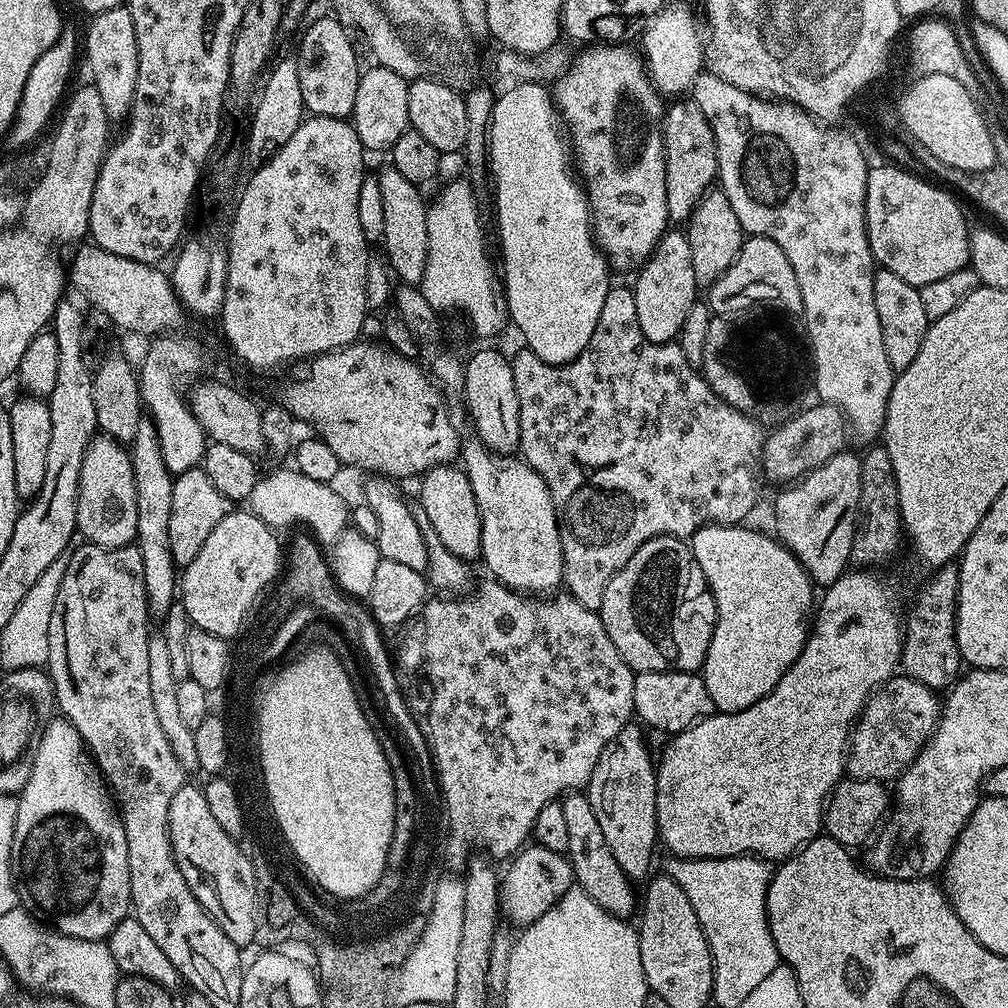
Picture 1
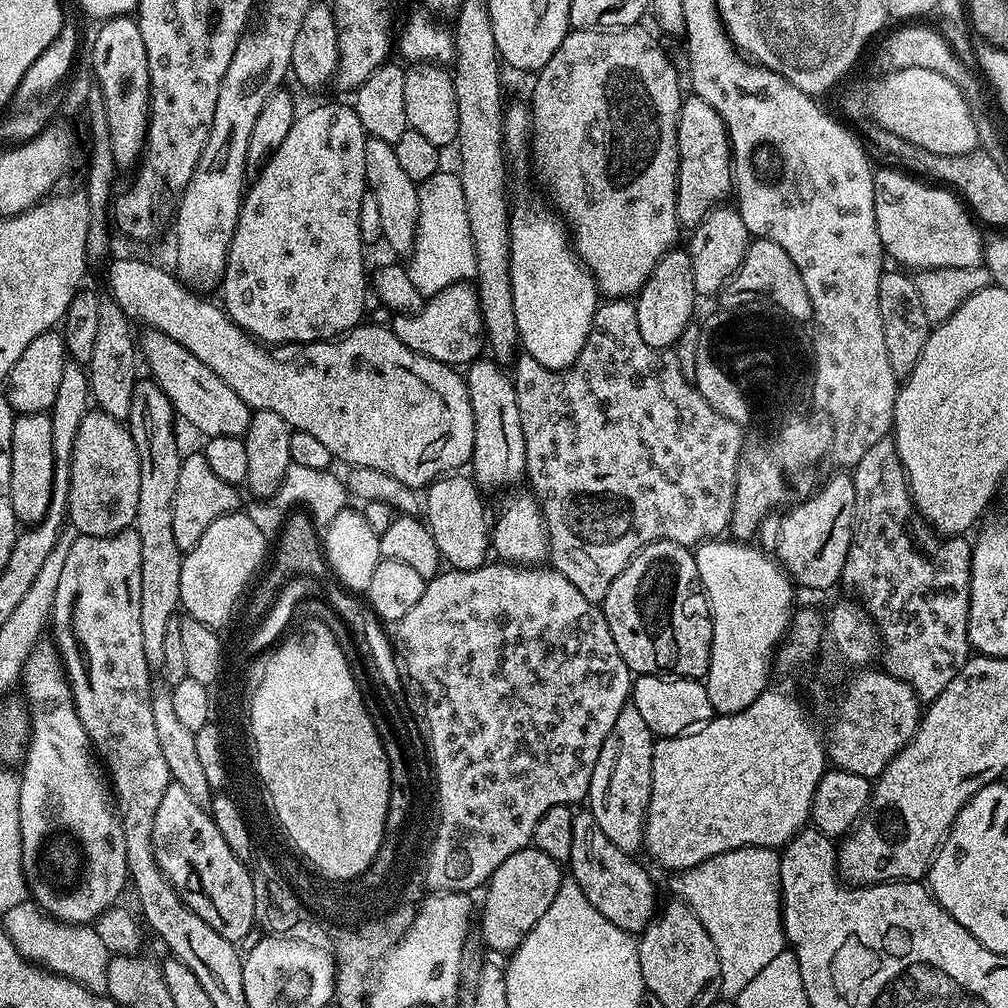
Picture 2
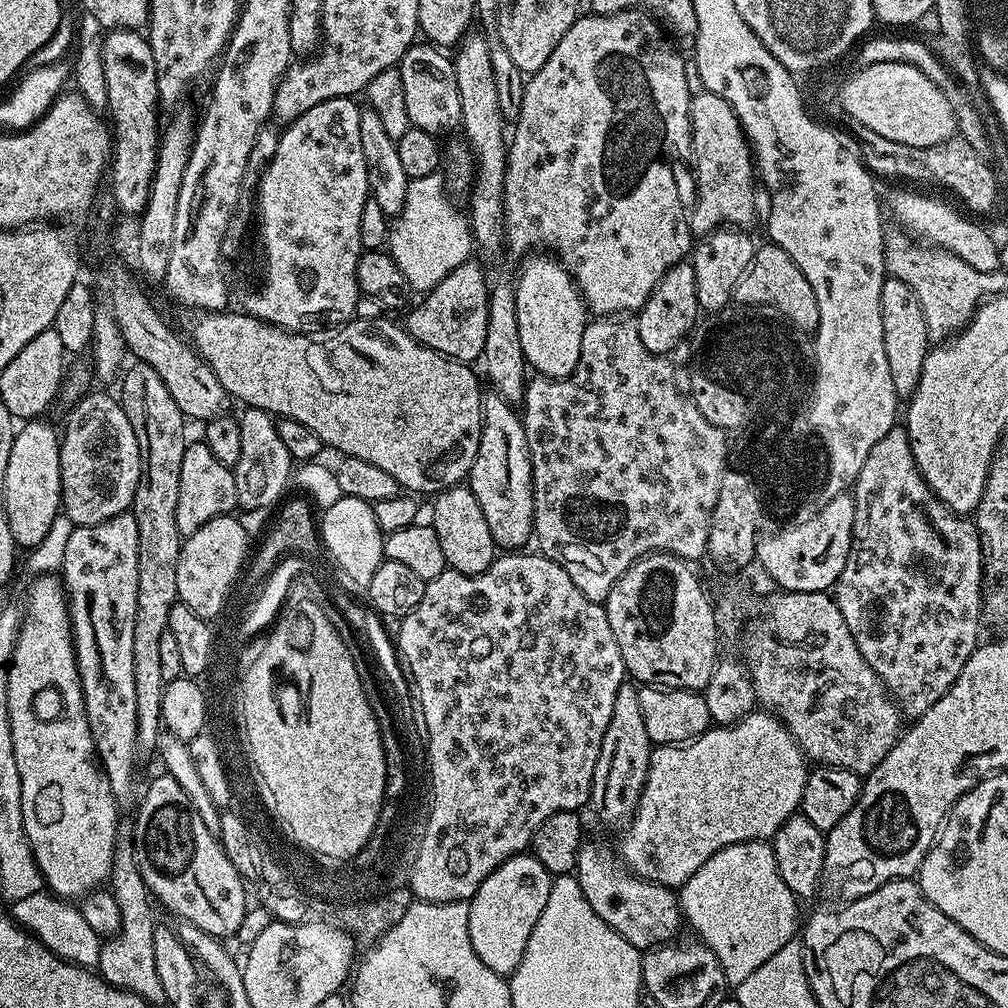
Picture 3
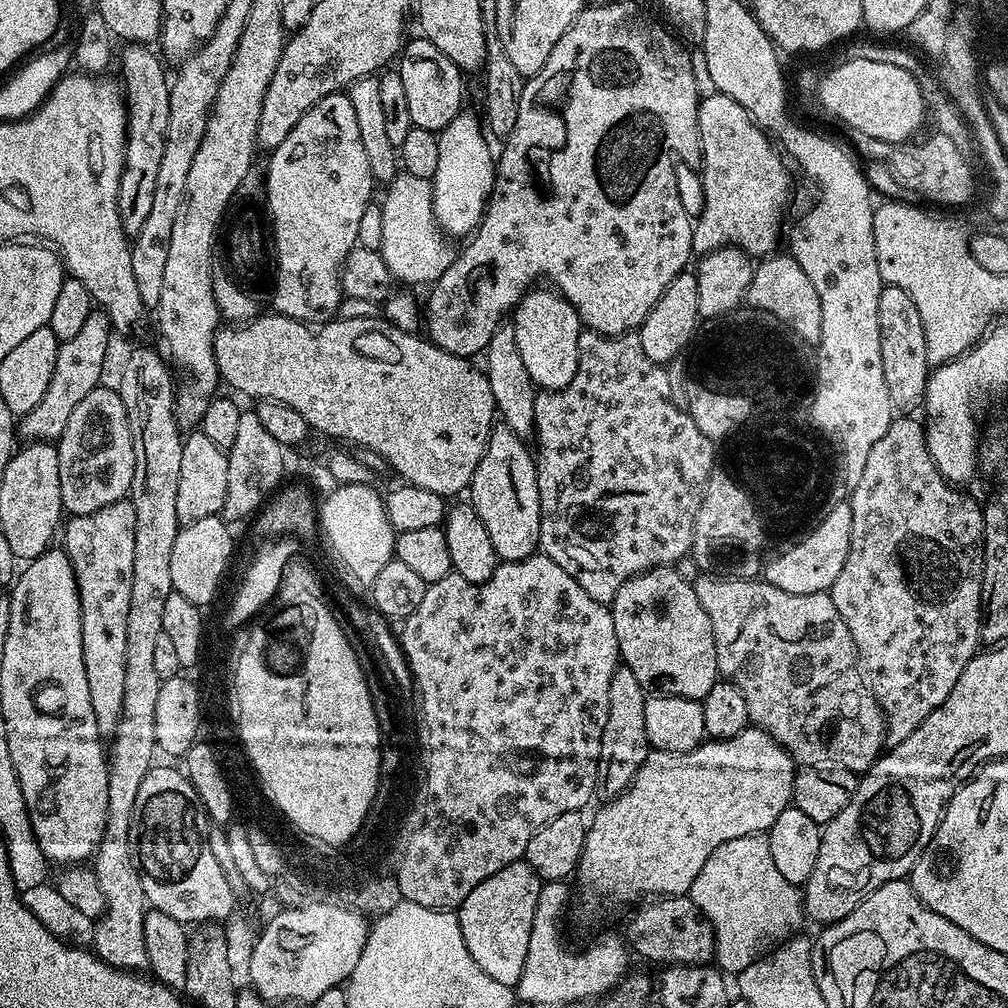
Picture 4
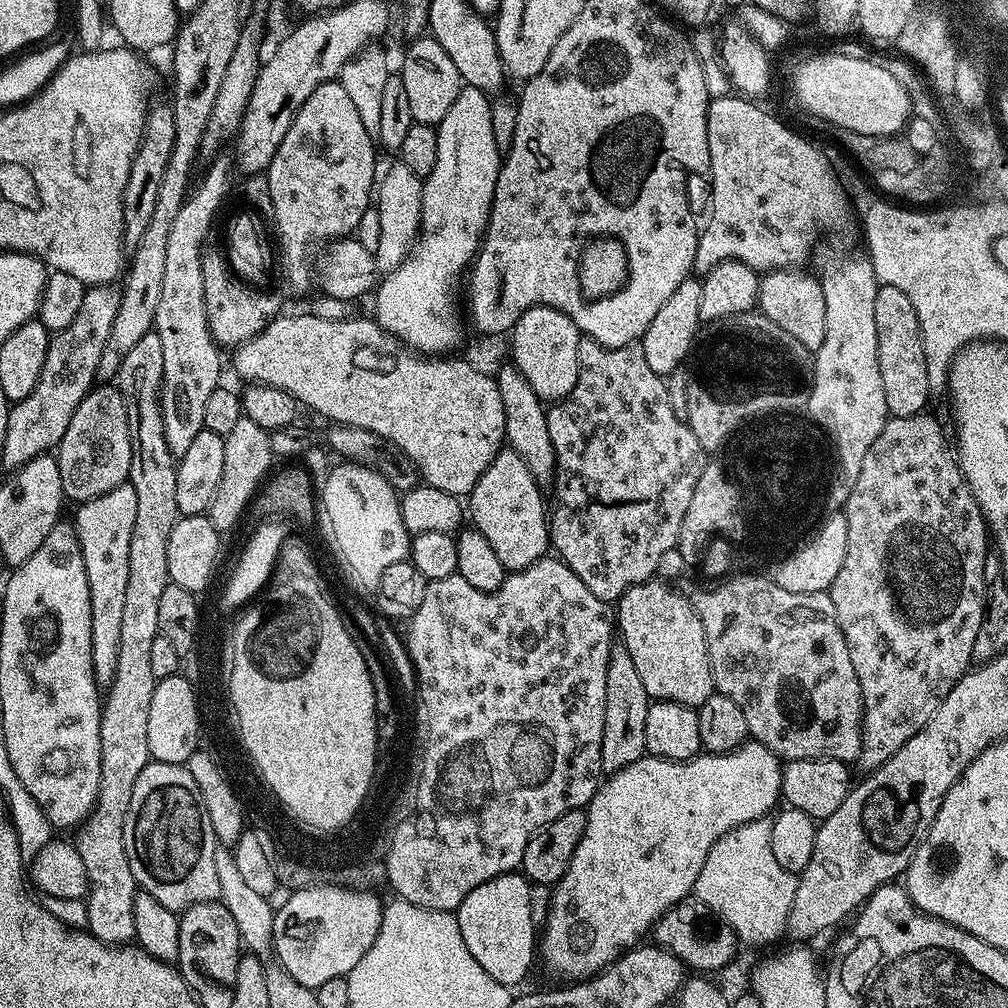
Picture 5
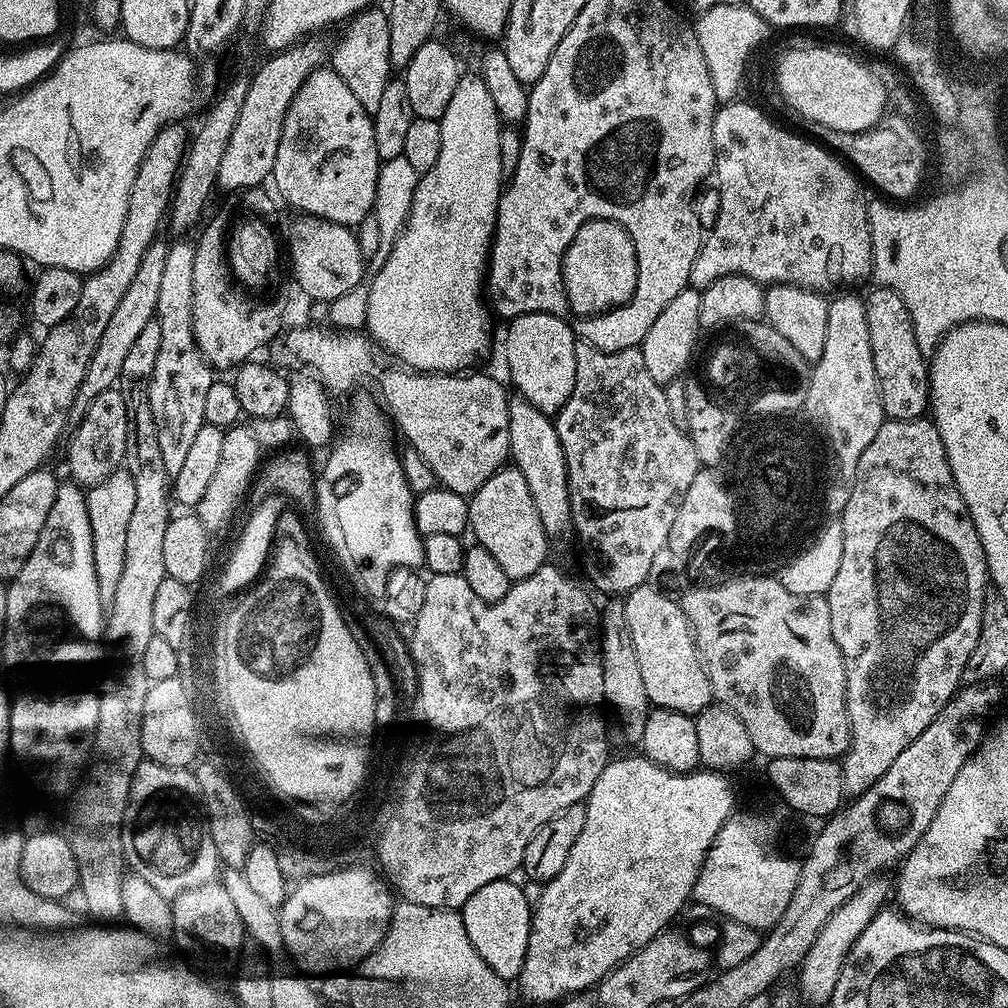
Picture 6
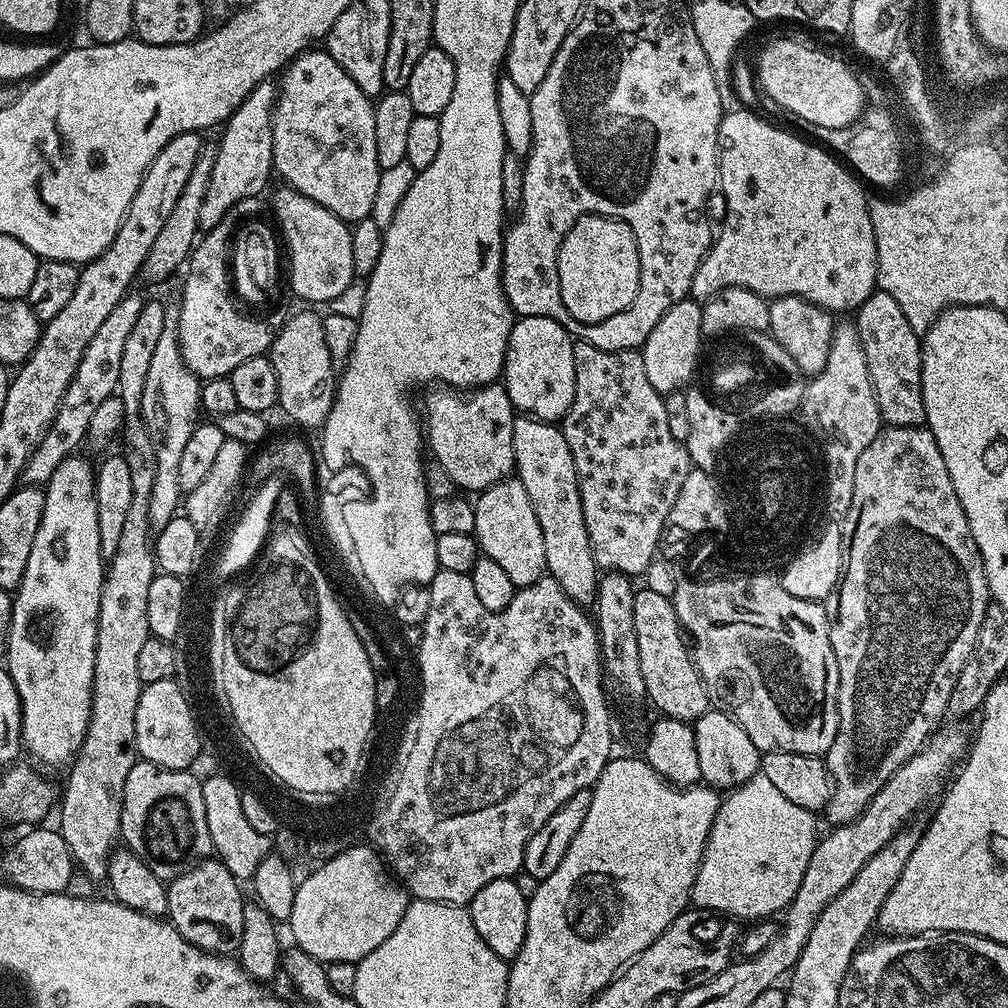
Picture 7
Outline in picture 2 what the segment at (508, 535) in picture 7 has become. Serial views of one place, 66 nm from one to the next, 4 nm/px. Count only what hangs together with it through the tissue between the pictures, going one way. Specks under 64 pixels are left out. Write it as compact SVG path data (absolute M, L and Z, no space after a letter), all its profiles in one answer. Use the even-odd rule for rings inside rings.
M481 358L472 361L466 368L468 393L474 410L474 450L470 475L484 490L511 489L526 476L526 438L522 438L522 418L518 418L516 391L511 375L499 367L503 368L495 359Z

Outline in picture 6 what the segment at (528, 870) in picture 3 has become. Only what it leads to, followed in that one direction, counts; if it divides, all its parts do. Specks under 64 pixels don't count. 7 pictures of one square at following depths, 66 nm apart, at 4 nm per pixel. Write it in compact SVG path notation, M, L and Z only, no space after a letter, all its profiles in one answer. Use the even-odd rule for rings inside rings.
M505 878L482 886L482 890L470 894L462 909L470 942L474 942L474 948L482 954L482 960L506 982L515 981L520 975L532 925L533 905L526 902L521 885L514 881Z

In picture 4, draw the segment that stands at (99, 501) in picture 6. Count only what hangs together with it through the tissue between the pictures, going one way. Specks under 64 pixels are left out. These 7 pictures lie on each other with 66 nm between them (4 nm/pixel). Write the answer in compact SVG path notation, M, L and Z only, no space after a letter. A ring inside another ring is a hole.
M125 498L93 513L72 516L68 521L62 528L62 550L70 558L78 582L86 683L90 686L90 702L94 705L98 730L101 737L108 738L116 731L122 714L122 698L126 694L126 618L130 615L130 586L134 574L134 506L131 499Z

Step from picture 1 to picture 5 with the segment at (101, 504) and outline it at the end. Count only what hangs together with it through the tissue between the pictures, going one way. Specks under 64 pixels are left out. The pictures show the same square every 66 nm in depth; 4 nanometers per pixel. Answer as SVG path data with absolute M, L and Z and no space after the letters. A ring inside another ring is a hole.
M106 382L88 392L66 428L62 442L56 449L56 457L65 497L76 504L104 494L128 480L129 468L132 465L132 439L129 437L129 418L126 414L125 399L122 398L117 385Z

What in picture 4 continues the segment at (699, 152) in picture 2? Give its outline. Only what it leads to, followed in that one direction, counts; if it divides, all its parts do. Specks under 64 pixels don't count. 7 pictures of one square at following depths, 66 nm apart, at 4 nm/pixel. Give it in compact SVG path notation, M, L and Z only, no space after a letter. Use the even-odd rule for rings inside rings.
M717 94L701 99L698 130L700 131L698 163L700 163L700 188L704 191L704 205L700 208L700 217L698 215L695 217L692 226L693 253L703 254L731 246L742 249L753 258L767 258L773 255L779 249L776 247L782 244L782 233L785 231L784 211L787 210L788 199L792 196L792 176L788 173L789 165L781 149L774 143L773 137L753 120L751 114L742 106L738 106L738 102L734 102L734 98L729 96Z

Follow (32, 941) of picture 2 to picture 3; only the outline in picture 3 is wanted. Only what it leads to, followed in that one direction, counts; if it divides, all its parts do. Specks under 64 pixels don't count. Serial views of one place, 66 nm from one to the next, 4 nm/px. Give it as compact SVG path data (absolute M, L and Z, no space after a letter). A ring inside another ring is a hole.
M41 890L38 894L11 901L10 915L25 932L41 940L60 959L89 970L99 965L102 937L94 934L90 922L86 922L83 911L75 903L62 900L47 890Z

